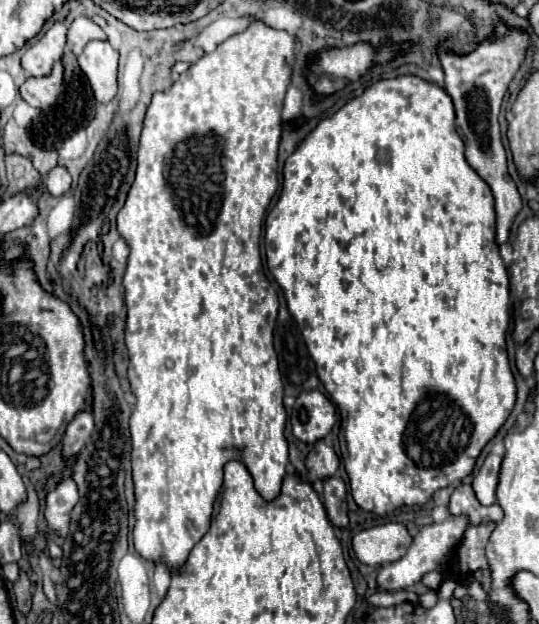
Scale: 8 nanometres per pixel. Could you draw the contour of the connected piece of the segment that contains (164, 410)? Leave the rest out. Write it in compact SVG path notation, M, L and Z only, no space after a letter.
M252 21L250 27L224 43L220 43L212 53L204 55L186 73L182 73L168 91L154 93L152 103L146 111L144 129L138 149L138 169L136 179L128 191L124 207L118 211L118 233L126 239L130 247L128 265L124 273L124 301L126 301L126 329L124 341L130 357L128 381L132 393L136 395L136 405L130 417L130 437L132 437L132 479L134 479L134 549L148 561L164 563L170 571L180 573L188 559L190 549L208 533L210 517L214 511L214 501L224 483L224 465L228 461L242 461L254 479L254 489L262 499L272 501L280 495L282 479L288 465L288 443L284 437L286 411L284 411L284 389L278 357L274 351L273 331L276 325L278 299L276 291L268 283L262 271L260 255L260 236L263 229L266 209L278 189L276 177L278 143L282 133L282 106L286 89L290 85L292 69L286 57L294 57L294 37L286 31L276 31L262 21Z

